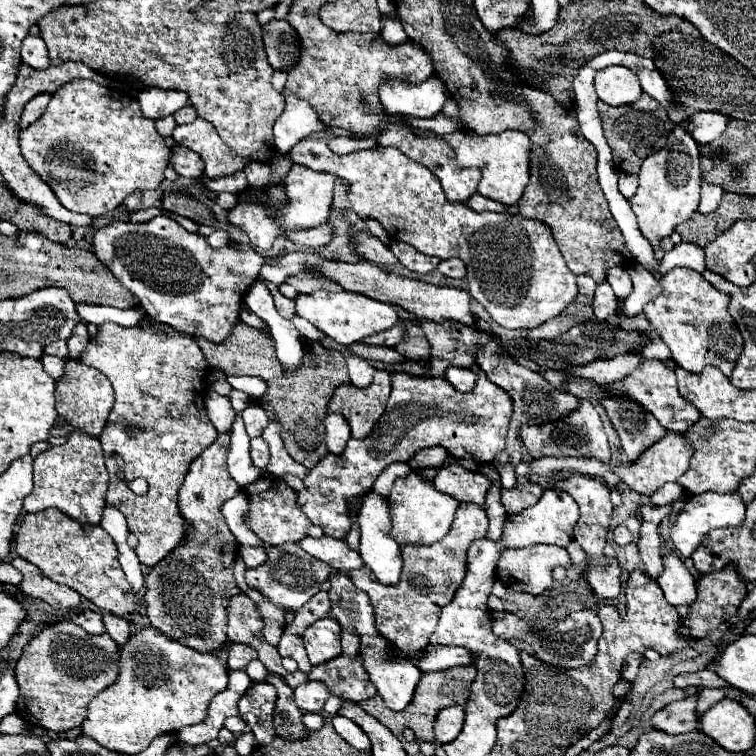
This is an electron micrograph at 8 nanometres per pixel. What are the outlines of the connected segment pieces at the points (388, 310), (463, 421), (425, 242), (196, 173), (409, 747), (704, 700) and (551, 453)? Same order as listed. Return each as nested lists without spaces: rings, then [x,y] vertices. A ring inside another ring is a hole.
[[[315,291],[311,295],[299,295],[295,299],[297,303],[297,315],[313,323],[317,329],[321,329],[327,337],[335,339],[339,345],[353,345],[361,341],[363,337],[369,337],[373,333],[391,329],[399,323],[399,315],[393,305],[369,299],[359,293],[327,293],[327,291]]]
[[[481,371],[477,375],[477,385],[473,387],[473,391],[469,393],[459,393],[445,377],[413,377],[407,373],[391,373],[391,381],[393,381],[393,389],[391,389],[391,397],[387,401],[385,413],[381,415],[381,421],[373,427],[371,435],[363,437],[363,439],[349,439],[347,447],[341,455],[327,454],[321,459],[315,467],[309,469],[307,477],[303,479],[305,489],[297,491],[299,507],[301,511],[309,517],[309,521],[313,525],[319,525],[325,535],[335,537],[335,539],[345,539],[349,529],[353,527],[349,513],[351,513],[351,503],[353,499],[357,499],[359,503],[355,505],[355,509],[361,509],[361,499],[371,491],[377,475],[381,471],[385,471],[391,463],[395,461],[403,461],[407,463],[419,449],[429,449],[435,445],[441,445],[443,449],[447,449],[449,455],[461,459],[475,459],[477,463],[491,463],[505,447],[505,437],[507,437],[507,429],[509,429],[509,419],[511,419],[511,411],[513,411],[513,403],[511,397],[499,389],[497,385],[493,385],[487,375]]]
[[[309,137],[299,141],[289,157],[293,163],[305,165],[315,171],[329,171],[339,175],[339,179],[349,181],[347,197],[351,209],[361,219],[375,219],[383,225],[387,235],[393,241],[403,241],[413,245],[425,255],[435,255],[439,259],[459,257],[467,265],[469,293],[477,299],[489,315],[507,329],[533,329],[541,323],[557,317],[577,295],[577,283],[571,269],[565,265],[565,259],[551,235],[551,229],[537,219],[523,219],[521,215],[509,213],[477,213],[465,203],[451,203],[445,199],[439,179],[421,163],[409,159],[395,147],[373,147],[367,151],[357,151],[349,155],[335,155],[329,151],[323,139]]]
[[[181,145],[171,147],[171,157],[169,157],[169,165],[183,177],[201,177],[203,175],[203,161],[201,157]]]
[[[467,665],[467,667],[451,667],[447,671],[437,671],[437,673],[423,673],[421,675],[421,681],[417,685],[417,691],[415,691],[415,697],[413,697],[413,703],[405,709],[405,711],[391,711],[387,709],[387,705],[383,705],[383,699],[381,697],[373,697],[373,699],[367,699],[363,703],[359,703],[369,715],[373,715],[377,721],[381,721],[405,747],[405,751],[409,755],[417,753],[419,751],[419,741],[433,741],[433,721],[437,717],[437,713],[449,705],[465,705],[467,703],[467,697],[469,697],[469,689],[471,689],[471,683],[477,675],[477,669],[473,665]],[[405,729],[411,729],[415,733],[415,741],[407,741],[403,731]]]
[[[703,689],[699,699],[697,699],[697,719],[703,717],[703,713],[707,709],[711,709],[715,703],[719,703],[723,699],[723,691],[721,689]]]
[[[581,401],[581,407],[575,413],[569,413],[565,419],[545,423],[545,425],[523,425],[519,429],[521,441],[527,447],[527,451],[539,459],[539,457],[593,457],[599,461],[611,459],[611,449],[607,443],[607,435],[603,431],[603,423],[599,419],[599,413],[589,401]]]

